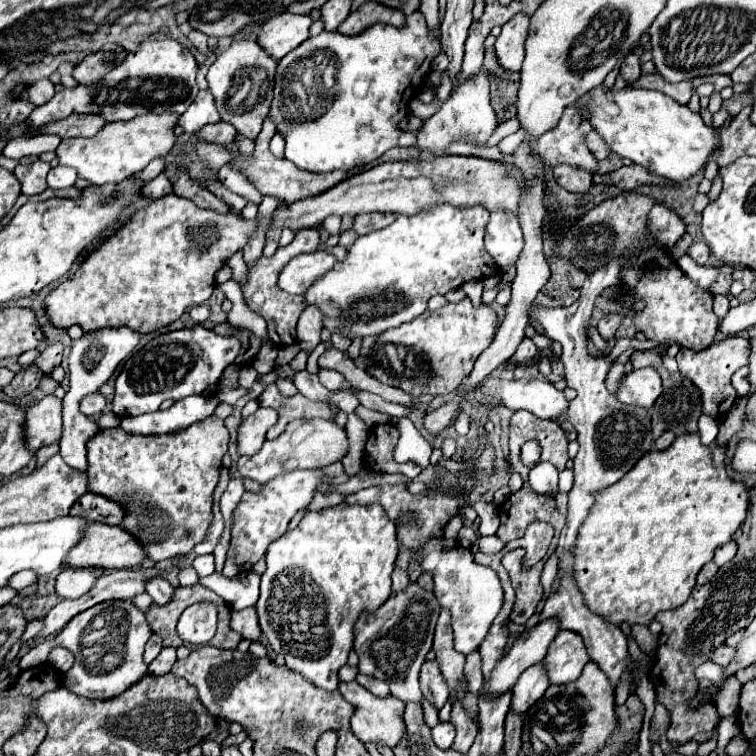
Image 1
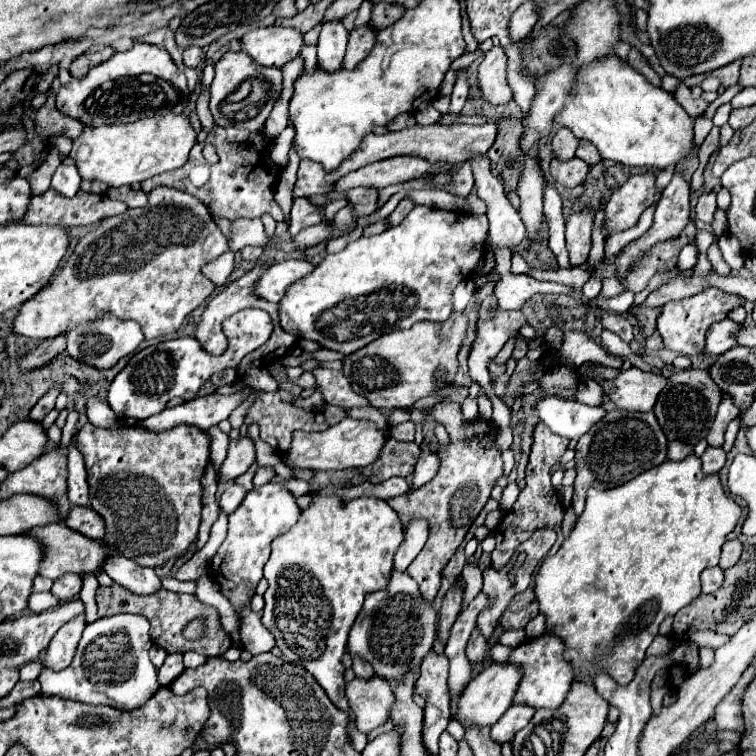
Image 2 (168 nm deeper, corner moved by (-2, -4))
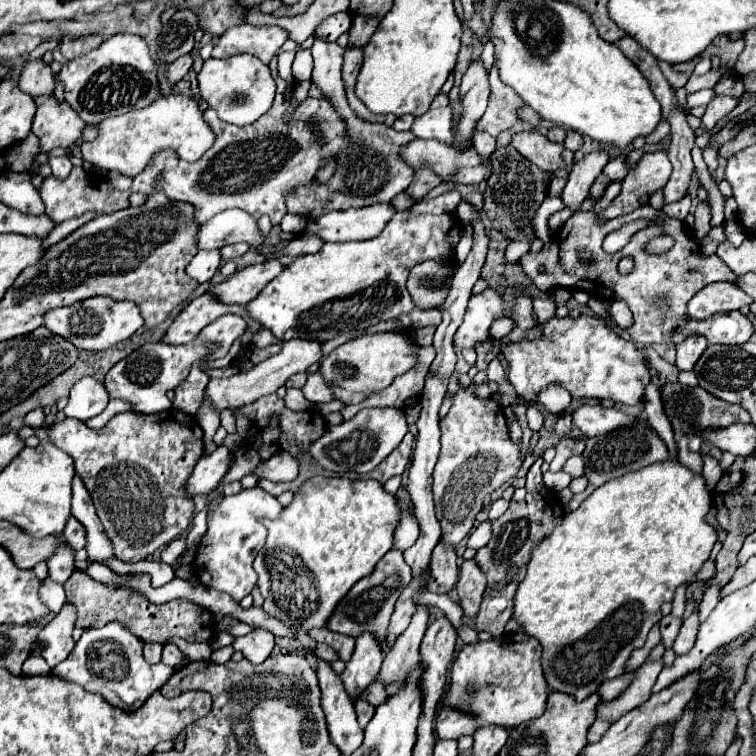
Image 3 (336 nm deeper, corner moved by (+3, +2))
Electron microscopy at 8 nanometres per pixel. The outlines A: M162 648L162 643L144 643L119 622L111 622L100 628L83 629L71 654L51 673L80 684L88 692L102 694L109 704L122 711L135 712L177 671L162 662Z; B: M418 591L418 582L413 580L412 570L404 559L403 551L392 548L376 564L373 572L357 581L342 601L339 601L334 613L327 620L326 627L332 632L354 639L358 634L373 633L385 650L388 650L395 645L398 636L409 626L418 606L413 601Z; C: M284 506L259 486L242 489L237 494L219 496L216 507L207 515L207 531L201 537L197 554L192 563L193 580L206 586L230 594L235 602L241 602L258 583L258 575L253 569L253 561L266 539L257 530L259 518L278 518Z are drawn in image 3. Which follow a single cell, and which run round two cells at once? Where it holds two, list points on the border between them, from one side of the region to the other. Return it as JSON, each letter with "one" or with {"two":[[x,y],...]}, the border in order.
{"A":{"two":[[144,643],[142,656],[149,663],[161,662]]},"B":{"two":[[412,579],[395,601],[386,626],[383,643]]},"C":"one"}

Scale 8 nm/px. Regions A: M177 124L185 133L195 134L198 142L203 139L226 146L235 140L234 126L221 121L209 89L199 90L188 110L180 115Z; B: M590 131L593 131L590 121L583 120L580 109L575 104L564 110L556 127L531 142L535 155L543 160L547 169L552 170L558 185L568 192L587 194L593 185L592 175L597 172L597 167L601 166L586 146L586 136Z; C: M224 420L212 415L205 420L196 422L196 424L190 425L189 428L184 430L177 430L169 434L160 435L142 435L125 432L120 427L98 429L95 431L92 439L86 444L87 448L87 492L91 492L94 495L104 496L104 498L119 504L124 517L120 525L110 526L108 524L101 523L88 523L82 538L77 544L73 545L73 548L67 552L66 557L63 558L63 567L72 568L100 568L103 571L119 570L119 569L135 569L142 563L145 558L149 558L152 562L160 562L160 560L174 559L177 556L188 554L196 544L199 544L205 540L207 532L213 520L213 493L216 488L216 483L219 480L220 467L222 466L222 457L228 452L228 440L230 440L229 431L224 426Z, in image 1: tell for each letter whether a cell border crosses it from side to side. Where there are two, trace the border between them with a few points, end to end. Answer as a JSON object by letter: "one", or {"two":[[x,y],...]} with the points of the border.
{"A":{"two":[[221,121],[208,123],[194,133]]},"B":{"two":[[550,168],[558,163],[567,163],[590,169],[593,172]]},"C":{"two":[[119,527],[127,531],[137,541],[146,557]]}}

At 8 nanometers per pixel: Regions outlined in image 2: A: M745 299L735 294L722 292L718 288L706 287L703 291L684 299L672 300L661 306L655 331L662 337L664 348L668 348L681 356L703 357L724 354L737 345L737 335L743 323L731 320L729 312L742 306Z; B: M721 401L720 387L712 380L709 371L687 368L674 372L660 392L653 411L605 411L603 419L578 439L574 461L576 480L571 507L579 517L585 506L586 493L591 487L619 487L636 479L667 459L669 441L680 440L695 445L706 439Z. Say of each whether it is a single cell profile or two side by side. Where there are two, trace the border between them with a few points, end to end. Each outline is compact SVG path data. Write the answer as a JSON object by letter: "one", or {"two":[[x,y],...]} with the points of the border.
{"A":{"two":[[727,317],[716,321],[706,331],[703,355]]},"B":{"two":[[653,411],[657,423],[669,440]]}}

